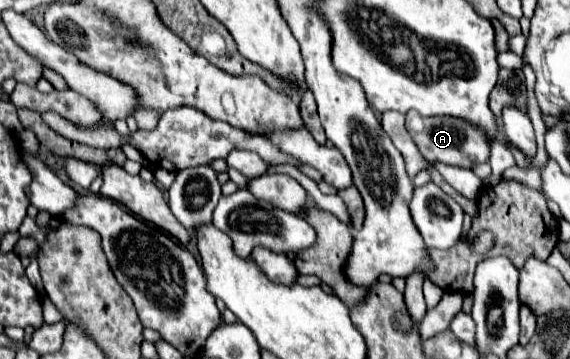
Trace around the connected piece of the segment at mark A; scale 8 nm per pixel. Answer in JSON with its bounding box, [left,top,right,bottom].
[407,110,489,168]

